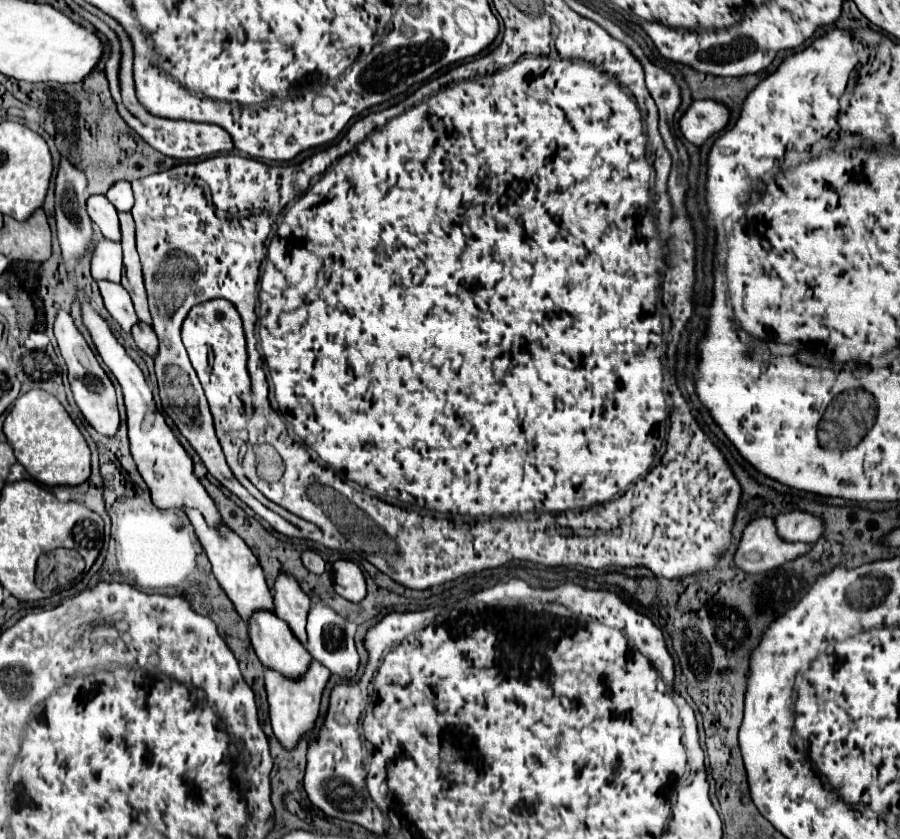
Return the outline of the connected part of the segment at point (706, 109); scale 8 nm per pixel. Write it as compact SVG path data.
M696 100L680 118L680 130L684 138L696 146L702 146L710 136L724 130L730 120L730 110L716 100Z

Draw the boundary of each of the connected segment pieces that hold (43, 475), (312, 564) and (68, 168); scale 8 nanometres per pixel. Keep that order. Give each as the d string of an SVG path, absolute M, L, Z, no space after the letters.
M30 390L24 396L20 396L12 410L8 412L4 420L4 434L8 438L8 444L14 448L16 460L26 468L26 472L44 486L78 486L88 480L90 476L90 448L80 434L78 426L70 418L70 414L64 410L64 406L46 390Z
M306 550L304 554L302 554L302 562L304 562L304 566L310 570L310 572L314 572L314 574L322 574L324 572L324 560L316 554L316 552L312 552L312 550Z
M62 158L58 178L56 178L56 226L58 226L58 240L60 240L62 256L66 262L80 260L86 254L88 244L92 242L92 220L86 212L86 200L88 200L86 184L88 182L86 182L84 172L76 170L66 158Z

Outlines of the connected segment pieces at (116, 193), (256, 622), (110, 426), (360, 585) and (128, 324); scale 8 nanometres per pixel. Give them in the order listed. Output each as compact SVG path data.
M116 182L106 198L116 206L118 212L130 212L132 210L132 204L134 204L134 196L132 196L132 188L130 188L130 182Z
M256 612L250 620L250 640L252 640L252 646L260 658L260 662L270 668L270 670L276 670L276 672L282 672L284 676L288 678L296 678L300 680L308 670L308 664L312 662L312 656L308 654L308 650L296 640L296 636L292 636L288 624L284 620L280 620L276 614L272 612Z
M64 310L58 312L56 324L54 324L54 334L56 334L56 340L58 340L60 352L66 360L68 380L70 380L72 394L74 394L74 400L76 400L80 412L84 414L84 418L88 420L88 424L96 432L100 432L102 436L114 436L120 428L120 414L118 414L118 406L116 406L116 390L114 390L112 380L108 378L104 368L98 364L92 348L88 346L84 336L74 326L68 312L64 312Z
M338 560L334 564L334 584L334 590L354 604L366 598L366 580L362 570L354 562Z
M100 280L98 286L100 286L100 294L102 294L108 314L120 324L120 328L124 332L130 332L130 328L138 322L138 316L134 312L132 300L130 300L128 292L124 290L124 286L106 282L106 280Z

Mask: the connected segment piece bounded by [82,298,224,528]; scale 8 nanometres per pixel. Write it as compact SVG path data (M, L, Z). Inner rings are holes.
M88 298L82 300L82 318L84 318L88 332L92 334L92 340L96 344L104 364L112 370L112 374L116 376L116 380L122 386L124 404L126 404L126 412L128 412L130 450L132 450L134 462L138 466L138 472L142 474L144 482L150 488L150 496L152 496L152 502L156 504L156 508L198 508L208 526L214 528L214 526L224 524L214 500L210 498L206 488L200 484L200 480L194 476L190 456L186 454L186 450L182 448L178 438L174 436L172 428L166 424L164 416L158 412L154 398L152 398L152 388L148 386L142 370L126 354L126 350L118 344L108 320L104 320L100 316L98 308Z

